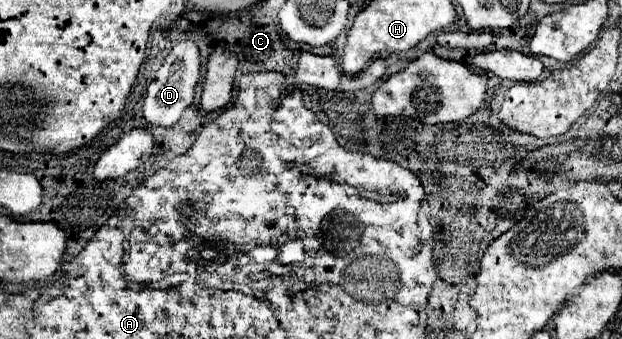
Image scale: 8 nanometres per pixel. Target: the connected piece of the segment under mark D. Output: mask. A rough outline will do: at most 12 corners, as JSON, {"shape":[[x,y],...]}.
{"shape":[[174,45],[148,85],[144,119],[174,127],[194,101],[200,53]]}

